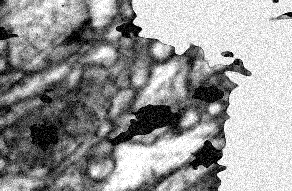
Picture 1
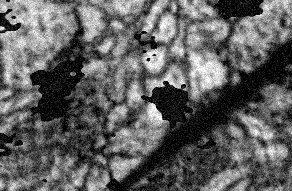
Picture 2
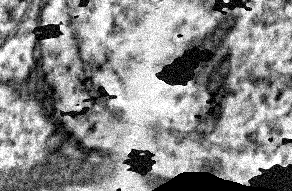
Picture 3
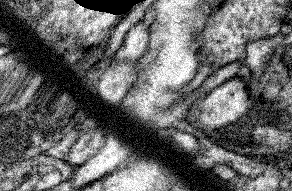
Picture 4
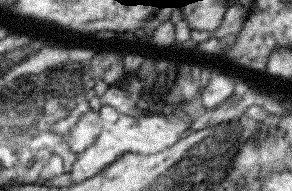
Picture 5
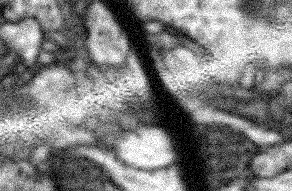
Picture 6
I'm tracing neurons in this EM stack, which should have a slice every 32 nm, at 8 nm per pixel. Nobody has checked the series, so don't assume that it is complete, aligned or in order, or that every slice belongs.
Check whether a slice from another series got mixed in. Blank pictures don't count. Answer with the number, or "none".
3

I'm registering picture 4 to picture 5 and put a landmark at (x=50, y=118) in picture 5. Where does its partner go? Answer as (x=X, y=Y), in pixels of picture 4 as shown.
(x=37, y=148)

